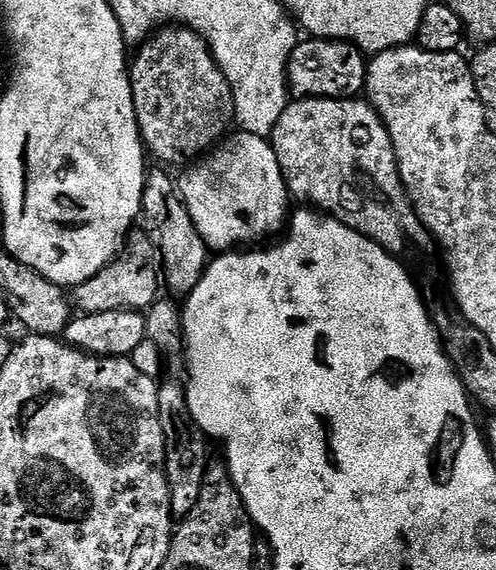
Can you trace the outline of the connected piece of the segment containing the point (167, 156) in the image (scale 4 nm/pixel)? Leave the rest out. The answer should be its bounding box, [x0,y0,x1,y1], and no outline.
[128,24,234,162]

